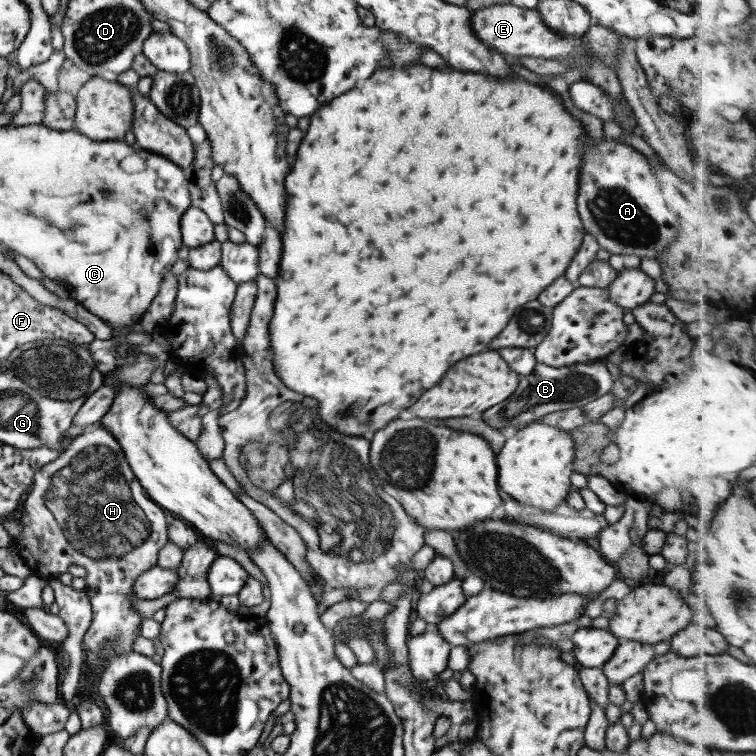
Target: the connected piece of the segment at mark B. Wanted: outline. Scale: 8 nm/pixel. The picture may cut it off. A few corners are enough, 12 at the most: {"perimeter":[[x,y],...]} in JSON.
{"perimeter":[[603,361],[537,363],[481,414],[500,432],[609,393]]}

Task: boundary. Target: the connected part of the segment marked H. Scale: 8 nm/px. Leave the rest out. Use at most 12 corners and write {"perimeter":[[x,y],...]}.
{"perimeter":[[81,431],[33,475],[8,548],[87,572],[98,655],[131,652],[132,583],[168,542],[115,437]]}

